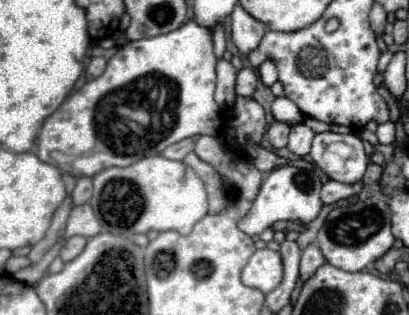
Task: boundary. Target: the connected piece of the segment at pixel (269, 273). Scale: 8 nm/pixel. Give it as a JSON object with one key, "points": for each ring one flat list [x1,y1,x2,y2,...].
{"points":[[258,249,246,263,242,271,242,283,248,287,256,287,262,293,270,293,282,281,284,265,278,251]]}

